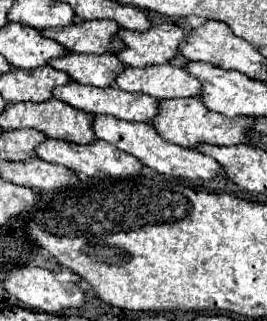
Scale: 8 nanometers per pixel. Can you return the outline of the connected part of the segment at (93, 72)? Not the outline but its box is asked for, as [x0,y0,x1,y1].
[49,54,125,88]

